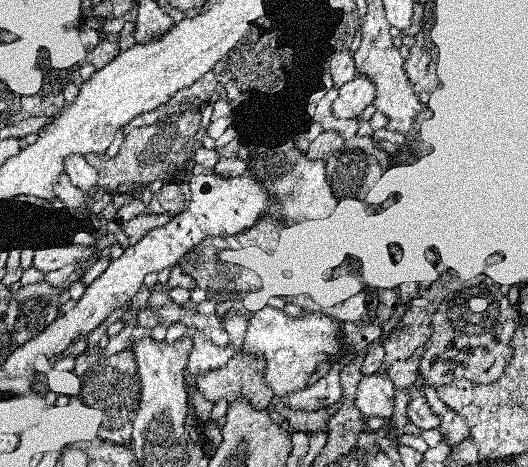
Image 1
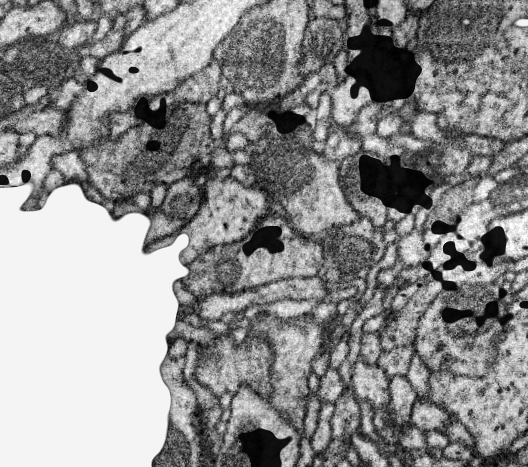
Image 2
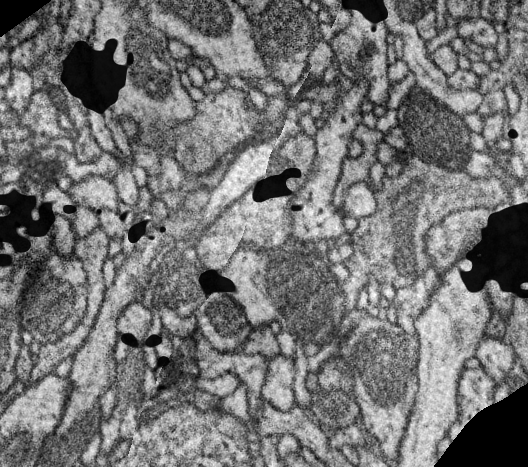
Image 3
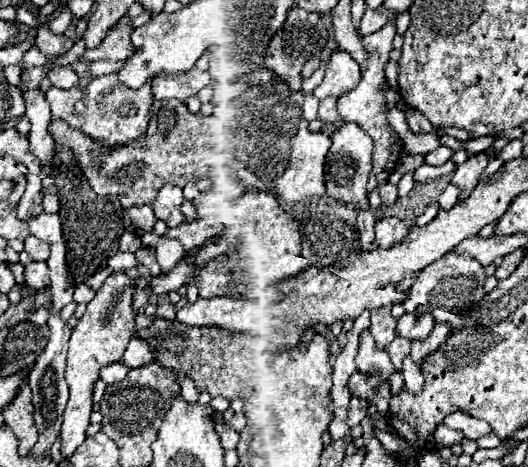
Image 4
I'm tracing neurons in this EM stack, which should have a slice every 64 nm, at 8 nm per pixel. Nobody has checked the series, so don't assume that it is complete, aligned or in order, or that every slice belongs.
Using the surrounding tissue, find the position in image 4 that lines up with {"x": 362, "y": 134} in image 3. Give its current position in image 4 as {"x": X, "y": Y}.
{"x": 153, "y": 262}

